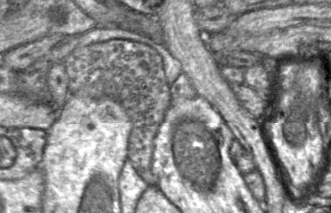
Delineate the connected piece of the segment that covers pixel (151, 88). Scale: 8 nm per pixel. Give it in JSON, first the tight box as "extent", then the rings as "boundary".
{"extent":[64,39,171,186],"boundary":[[[111,39],[75,49],[66,57],[64,64],[69,79],[69,94],[96,99],[109,98],[124,107],[132,122],[128,159],[149,186],[157,186],[157,178],[151,169],[154,139],[171,103],[170,85],[166,81],[161,56],[146,44],[127,39]]]}

